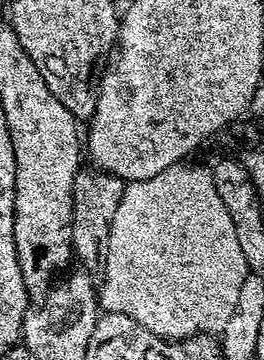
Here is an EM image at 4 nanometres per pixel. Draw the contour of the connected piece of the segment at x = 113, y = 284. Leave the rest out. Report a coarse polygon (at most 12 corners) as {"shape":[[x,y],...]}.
{"shape":[[209,167],[125,185],[102,312],[221,334],[248,275]]}

